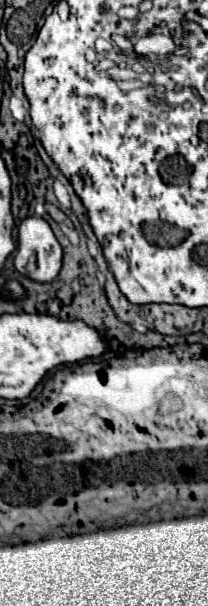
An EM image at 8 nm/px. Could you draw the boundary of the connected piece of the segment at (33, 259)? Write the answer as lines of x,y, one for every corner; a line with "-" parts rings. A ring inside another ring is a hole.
26,217
18,227
16,269
38,283
49,283
62,267
63,249
50,225
40,217

